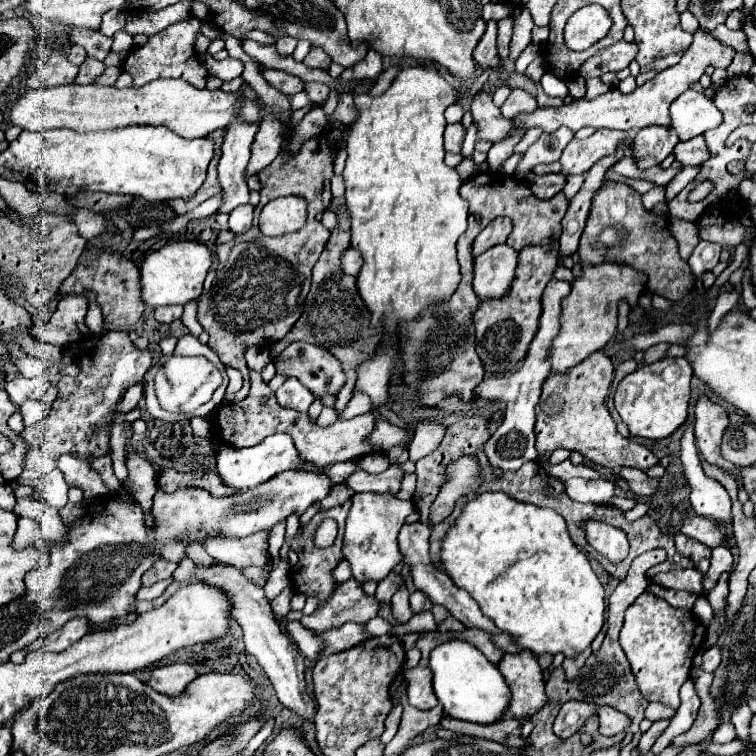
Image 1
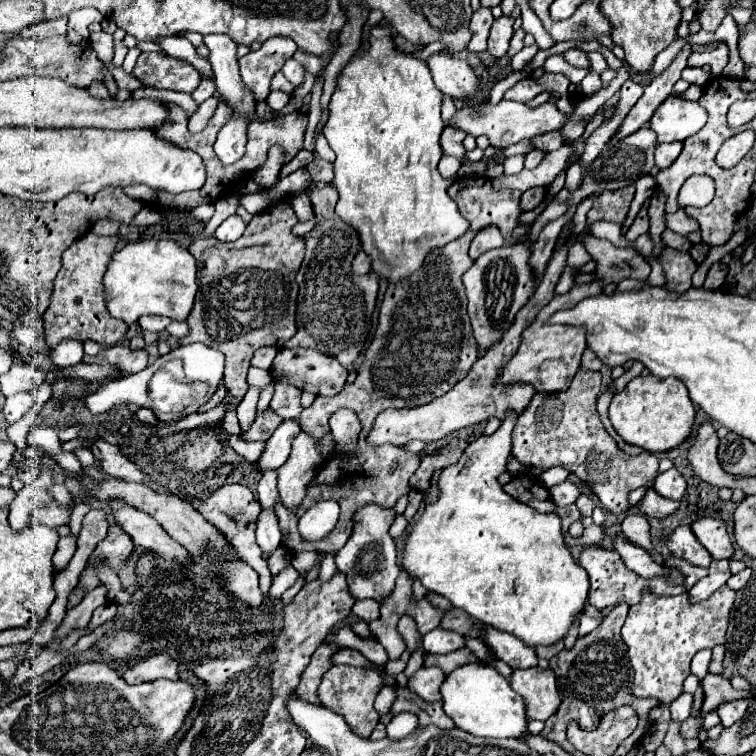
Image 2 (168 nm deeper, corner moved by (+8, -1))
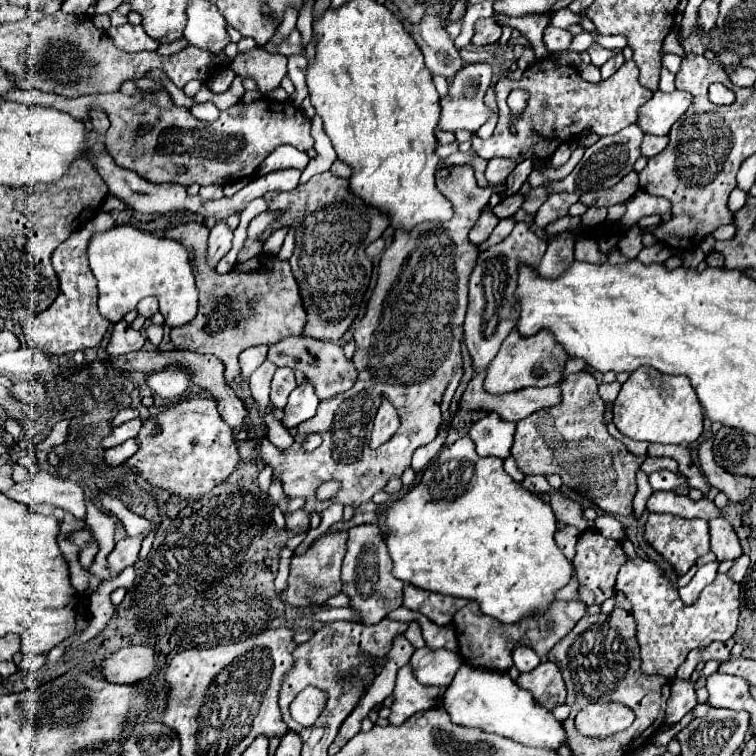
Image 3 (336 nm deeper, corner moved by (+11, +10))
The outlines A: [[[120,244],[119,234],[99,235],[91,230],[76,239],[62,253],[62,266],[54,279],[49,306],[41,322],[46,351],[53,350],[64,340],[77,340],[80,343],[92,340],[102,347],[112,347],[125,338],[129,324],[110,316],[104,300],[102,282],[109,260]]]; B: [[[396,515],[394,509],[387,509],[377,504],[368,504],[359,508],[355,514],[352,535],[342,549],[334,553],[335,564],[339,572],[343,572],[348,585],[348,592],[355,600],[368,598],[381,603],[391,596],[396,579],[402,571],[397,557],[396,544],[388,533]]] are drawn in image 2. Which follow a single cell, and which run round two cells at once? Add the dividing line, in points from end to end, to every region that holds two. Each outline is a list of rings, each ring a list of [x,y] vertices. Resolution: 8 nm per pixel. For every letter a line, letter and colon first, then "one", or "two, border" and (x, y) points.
A: one
B: one

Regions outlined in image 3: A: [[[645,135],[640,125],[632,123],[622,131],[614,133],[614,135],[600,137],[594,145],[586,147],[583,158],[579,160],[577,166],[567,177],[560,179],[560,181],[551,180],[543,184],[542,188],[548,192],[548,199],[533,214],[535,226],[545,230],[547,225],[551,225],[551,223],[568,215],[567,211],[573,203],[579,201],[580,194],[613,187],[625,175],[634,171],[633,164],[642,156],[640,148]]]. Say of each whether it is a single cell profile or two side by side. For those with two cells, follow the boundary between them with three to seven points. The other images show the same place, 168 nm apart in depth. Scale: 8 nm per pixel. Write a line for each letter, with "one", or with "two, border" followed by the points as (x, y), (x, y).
A: two, border (579, 194), (577, 192), (560, 191), (548, 196)

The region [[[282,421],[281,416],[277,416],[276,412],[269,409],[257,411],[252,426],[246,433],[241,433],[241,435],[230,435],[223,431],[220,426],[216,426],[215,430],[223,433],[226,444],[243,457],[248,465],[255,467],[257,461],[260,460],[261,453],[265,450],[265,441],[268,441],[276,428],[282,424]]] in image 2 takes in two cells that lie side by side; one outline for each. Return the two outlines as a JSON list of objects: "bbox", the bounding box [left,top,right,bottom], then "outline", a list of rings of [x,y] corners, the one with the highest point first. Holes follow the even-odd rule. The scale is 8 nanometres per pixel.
[{"bbox":[241,409,283,443],"outline":[[[272,409],[257,411],[252,426],[250,426],[250,429],[246,433],[241,433],[241,439],[265,443],[272,436],[276,428],[282,424],[282,421],[283,418],[277,416],[276,412],[273,412]]]},{"bbox":[215,426,265,467],"outline":[[[216,426],[215,430],[219,431],[219,433],[223,433],[226,444],[229,445],[233,451],[236,451],[238,455],[243,457],[248,465],[252,467],[257,465],[261,453],[265,450],[265,443],[261,441],[243,440],[241,439],[241,435],[230,435],[226,431],[223,431],[220,426]]]}]

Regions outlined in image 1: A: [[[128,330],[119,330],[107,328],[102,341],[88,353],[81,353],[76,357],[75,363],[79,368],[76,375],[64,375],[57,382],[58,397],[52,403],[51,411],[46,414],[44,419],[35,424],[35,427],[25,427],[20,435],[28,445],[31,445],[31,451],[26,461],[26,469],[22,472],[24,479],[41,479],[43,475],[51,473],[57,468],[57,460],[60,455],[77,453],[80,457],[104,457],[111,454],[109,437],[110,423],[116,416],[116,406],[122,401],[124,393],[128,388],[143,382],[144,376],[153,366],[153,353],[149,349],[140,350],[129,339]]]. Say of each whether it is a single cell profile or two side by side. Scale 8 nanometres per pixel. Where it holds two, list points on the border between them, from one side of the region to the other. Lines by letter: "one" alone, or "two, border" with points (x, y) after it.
A: one

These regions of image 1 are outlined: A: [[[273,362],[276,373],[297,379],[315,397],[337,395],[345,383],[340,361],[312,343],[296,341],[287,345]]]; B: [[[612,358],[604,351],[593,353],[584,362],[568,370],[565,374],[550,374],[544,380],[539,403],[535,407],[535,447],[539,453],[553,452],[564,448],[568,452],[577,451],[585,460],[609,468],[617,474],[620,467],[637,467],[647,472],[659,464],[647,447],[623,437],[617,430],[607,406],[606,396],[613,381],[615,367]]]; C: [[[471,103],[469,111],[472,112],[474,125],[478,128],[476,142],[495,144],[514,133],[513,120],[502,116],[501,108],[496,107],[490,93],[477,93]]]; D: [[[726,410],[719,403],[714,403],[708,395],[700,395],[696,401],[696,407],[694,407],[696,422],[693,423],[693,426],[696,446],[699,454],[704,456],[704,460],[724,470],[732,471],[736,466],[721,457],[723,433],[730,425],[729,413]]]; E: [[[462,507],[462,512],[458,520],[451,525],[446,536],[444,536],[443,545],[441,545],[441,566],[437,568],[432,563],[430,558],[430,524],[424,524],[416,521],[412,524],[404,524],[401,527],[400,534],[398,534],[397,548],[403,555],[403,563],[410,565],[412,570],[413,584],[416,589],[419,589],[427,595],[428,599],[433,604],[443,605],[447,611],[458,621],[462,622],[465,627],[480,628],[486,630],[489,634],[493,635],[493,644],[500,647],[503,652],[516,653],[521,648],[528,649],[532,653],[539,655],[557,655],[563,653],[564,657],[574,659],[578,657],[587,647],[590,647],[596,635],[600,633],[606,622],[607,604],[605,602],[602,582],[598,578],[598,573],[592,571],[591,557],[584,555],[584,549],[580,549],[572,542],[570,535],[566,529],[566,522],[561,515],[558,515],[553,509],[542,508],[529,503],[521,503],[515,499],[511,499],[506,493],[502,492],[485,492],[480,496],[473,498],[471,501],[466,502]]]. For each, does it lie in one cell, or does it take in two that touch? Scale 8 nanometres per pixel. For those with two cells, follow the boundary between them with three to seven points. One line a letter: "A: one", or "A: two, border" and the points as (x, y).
A: one
B: one
C: one
D: one
E: two, border (442, 568), (457, 586), (462, 587), (467, 592), (494, 625), (507, 633), (520, 648)

